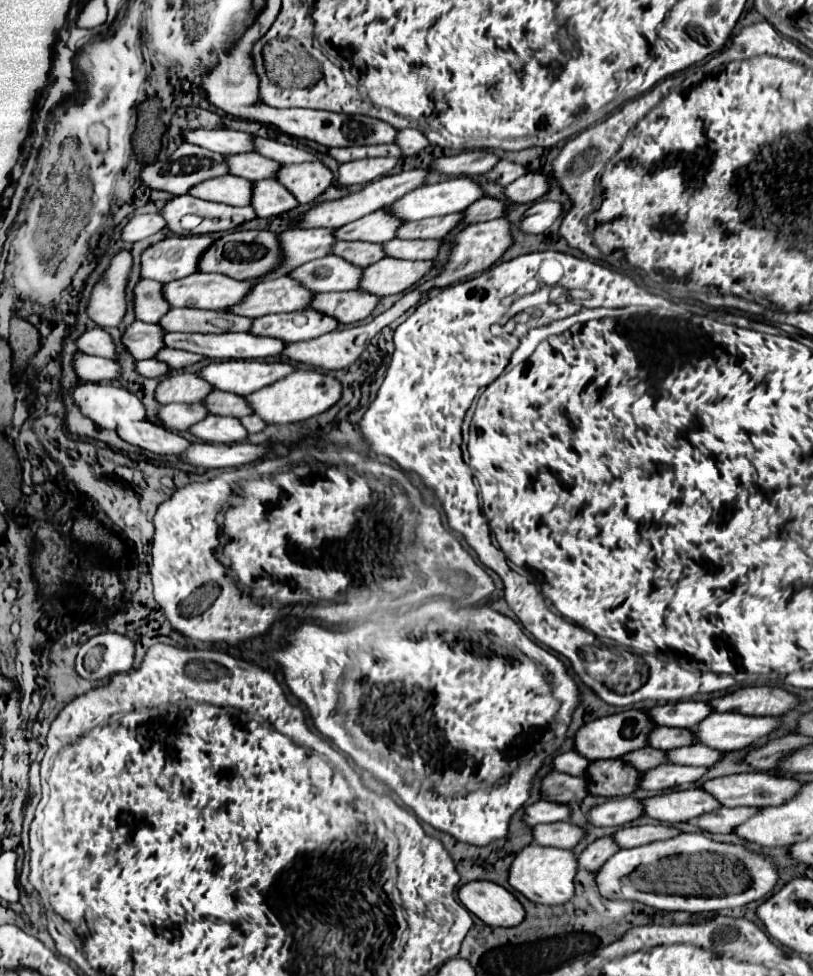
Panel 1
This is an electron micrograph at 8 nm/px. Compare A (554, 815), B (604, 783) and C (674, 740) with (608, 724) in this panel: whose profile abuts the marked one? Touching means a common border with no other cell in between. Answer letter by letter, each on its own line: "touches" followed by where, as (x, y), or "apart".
A: apart
B: touches (604, 759)
C: touches (647, 735)

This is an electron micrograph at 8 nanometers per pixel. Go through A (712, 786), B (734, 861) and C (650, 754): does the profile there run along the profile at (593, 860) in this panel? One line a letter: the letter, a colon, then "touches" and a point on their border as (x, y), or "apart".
A: apart
B: touches (606, 860)
C: apart

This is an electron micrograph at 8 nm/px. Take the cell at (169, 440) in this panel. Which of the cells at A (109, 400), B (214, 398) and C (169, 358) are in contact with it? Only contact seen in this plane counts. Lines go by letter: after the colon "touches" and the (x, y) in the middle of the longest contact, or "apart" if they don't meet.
A: touches (129, 423)
B: apart
C: apart

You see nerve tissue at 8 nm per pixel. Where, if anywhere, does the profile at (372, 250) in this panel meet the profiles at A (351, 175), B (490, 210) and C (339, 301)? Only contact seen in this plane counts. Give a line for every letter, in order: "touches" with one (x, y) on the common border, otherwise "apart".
A: apart
B: apart
C: apart

